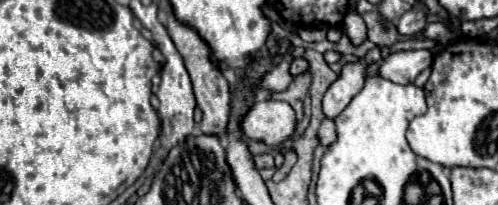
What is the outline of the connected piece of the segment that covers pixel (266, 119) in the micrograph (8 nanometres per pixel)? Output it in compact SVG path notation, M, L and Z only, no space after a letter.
M262 100L250 106L250 110L240 120L242 136L252 140L252 130L260 130L260 142L274 146L282 144L292 136L296 128L296 116L288 102Z

